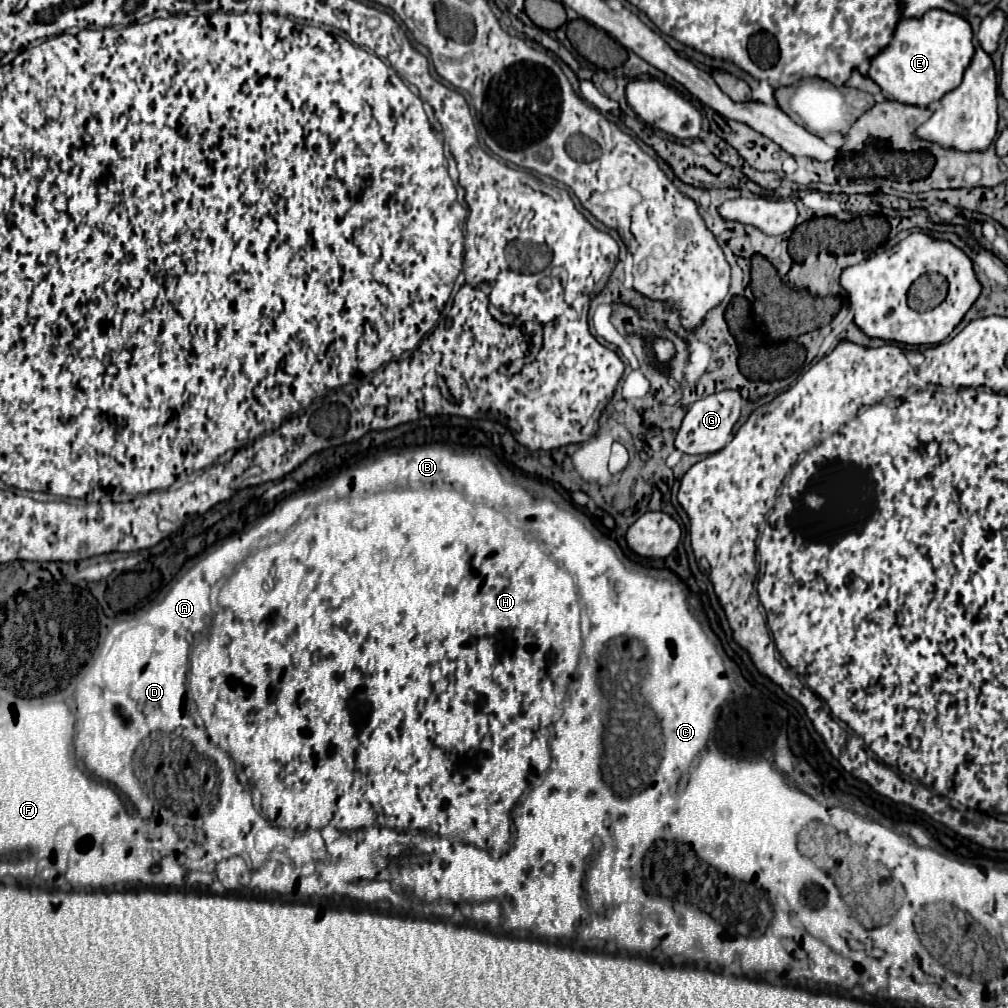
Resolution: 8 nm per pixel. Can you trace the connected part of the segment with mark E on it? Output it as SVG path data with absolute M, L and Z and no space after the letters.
M927 10L921 18L903 18L891 44L871 60L869 78L889 98L909 106L929 106L959 86L967 64L975 54L971 24L945 10Z

